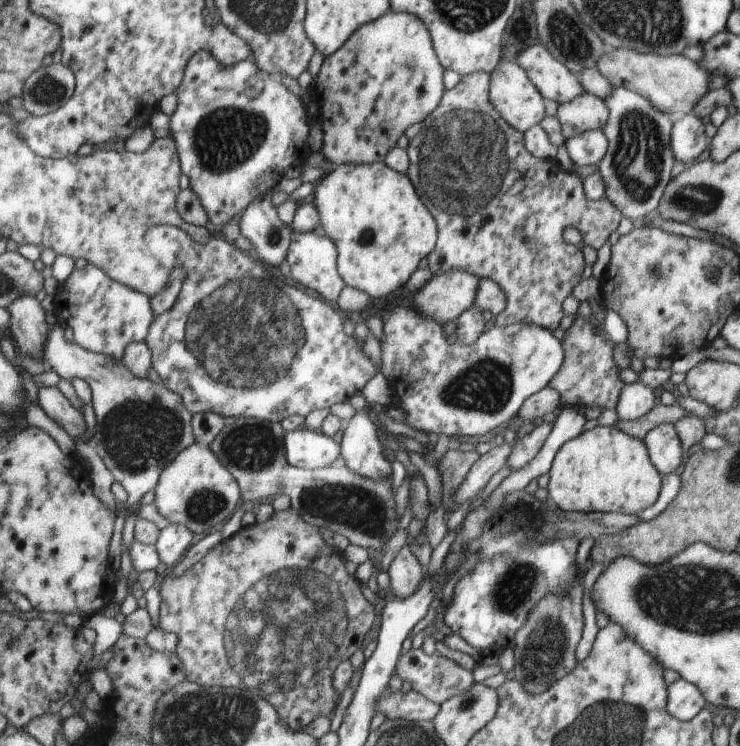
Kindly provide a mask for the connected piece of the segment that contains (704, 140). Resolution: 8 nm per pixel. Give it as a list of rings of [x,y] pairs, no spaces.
[[[693,113],[674,122],[671,129],[670,147],[673,158],[679,163],[692,164],[699,160],[709,147],[709,140],[705,134],[705,126],[700,117]]]

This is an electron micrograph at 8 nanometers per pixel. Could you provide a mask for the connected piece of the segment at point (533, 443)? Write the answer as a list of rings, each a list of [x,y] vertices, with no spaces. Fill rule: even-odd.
[[[539,422],[529,434],[518,437],[505,466],[512,471],[518,471],[532,463],[532,460],[535,460],[538,452],[543,448],[552,428],[552,423]]]

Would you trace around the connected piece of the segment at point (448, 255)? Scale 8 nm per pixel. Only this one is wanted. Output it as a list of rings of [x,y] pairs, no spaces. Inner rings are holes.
[[[485,71],[474,72],[464,76],[457,86],[451,90],[445,90],[440,105],[422,122],[422,131],[409,140],[407,156],[409,157],[408,179],[414,186],[418,198],[429,208],[437,225],[437,242],[434,250],[430,252],[428,268],[433,276],[446,273],[452,269],[463,269],[480,278],[491,279],[502,288],[506,294],[506,309],[496,316],[496,326],[506,327],[512,323],[533,323],[535,326],[554,331],[559,328],[563,312],[563,303],[571,295],[573,289],[582,281],[582,273],[585,266],[582,247],[590,245],[596,251],[606,242],[614,239],[623,214],[608,198],[598,201],[589,201],[583,190],[583,182],[574,174],[569,174],[562,168],[556,159],[541,160],[528,153],[525,148],[523,134],[509,125],[497,114],[489,100],[490,74]],[[572,226],[580,231],[583,238],[582,247],[567,244],[563,238],[563,230]]]

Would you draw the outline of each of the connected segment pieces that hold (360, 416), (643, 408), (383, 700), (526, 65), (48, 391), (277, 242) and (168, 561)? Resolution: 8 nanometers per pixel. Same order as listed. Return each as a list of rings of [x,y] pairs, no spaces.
[[[368,404],[346,421],[342,438],[341,457],[345,466],[359,476],[368,479],[382,479],[392,474],[391,462],[383,456],[376,425],[370,418],[370,411],[377,407]]]
[[[667,364],[665,370],[662,370],[663,366],[659,369],[646,370],[639,374],[638,382],[625,384],[616,408],[619,419],[634,421],[653,410],[660,391],[660,388],[656,389],[656,378],[668,378],[664,376],[664,372],[670,372],[667,370]]]
[[[387,688],[377,699],[374,716],[384,714],[386,720],[404,720],[409,722],[433,721],[441,706],[431,702],[412,688],[401,688],[392,692]]]
[[[534,44],[522,50],[516,63],[526,72],[544,100],[563,104],[574,101],[586,92],[578,76],[563,66],[543,44]]]
[[[55,384],[51,387],[47,388],[39,388],[38,390],[38,405],[42,407],[42,410],[56,423],[58,423],[68,434],[72,437],[81,437],[81,439],[86,442],[83,439],[82,433],[84,432],[86,428],[86,422],[87,420],[84,418],[82,411],[76,410],[72,404],[68,401],[68,398],[64,397],[64,394],[60,392],[60,390],[57,388]]]
[[[271,195],[258,198],[242,214],[240,233],[253,245],[258,259],[267,265],[280,267],[287,258],[291,240],[290,226],[278,219]]]
[[[169,522],[160,532],[154,548],[159,555],[159,560],[166,566],[172,566],[192,546],[192,542],[194,542],[194,534],[190,528]]]

